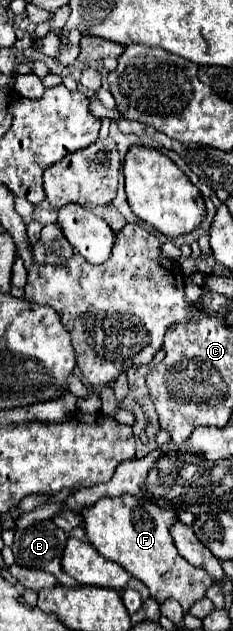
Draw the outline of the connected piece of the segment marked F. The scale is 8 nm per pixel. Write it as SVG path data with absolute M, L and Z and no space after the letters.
M126 494L120 498L100 498L94 506L84 508L82 516L90 544L104 558L118 562L130 576L144 582L150 590L150 596L158 604L166 600L178 600L182 610L188 612L190 606L202 600L206 590L212 586L210 574L186 562L174 546L170 526L176 520L176 512L158 508L148 500Z

